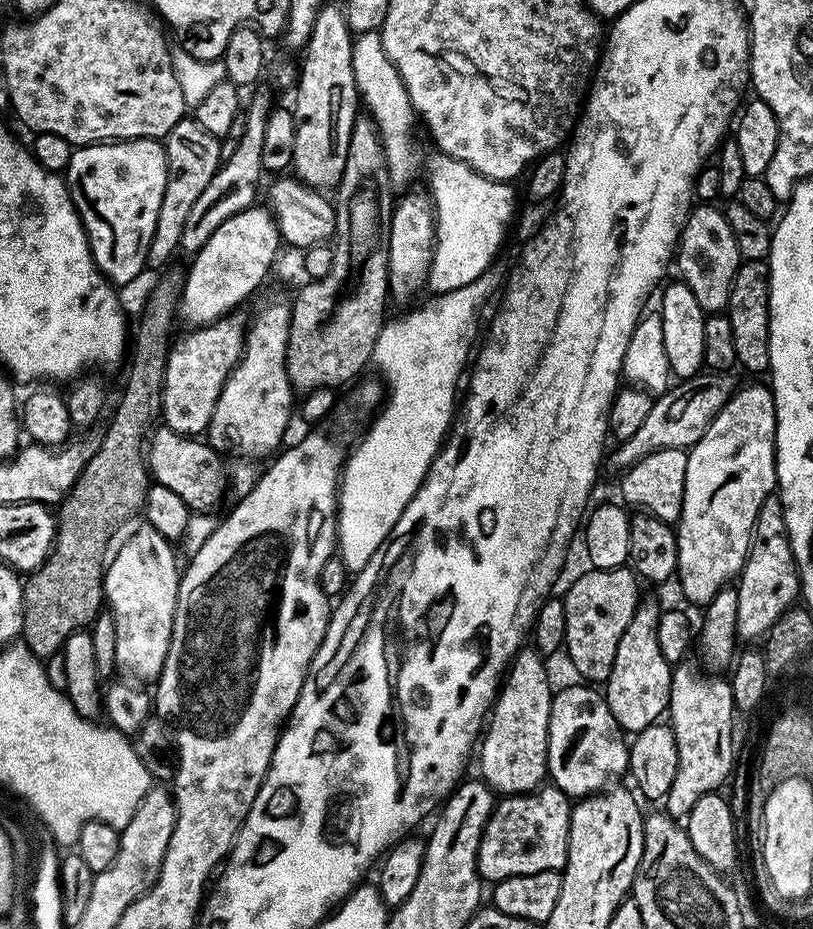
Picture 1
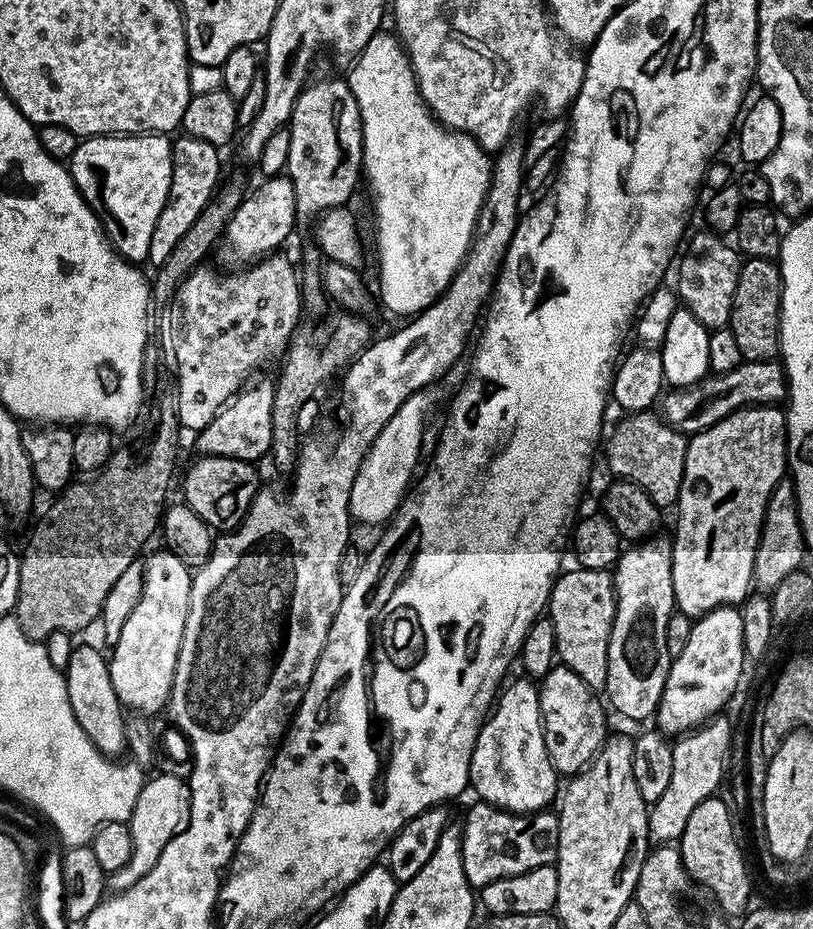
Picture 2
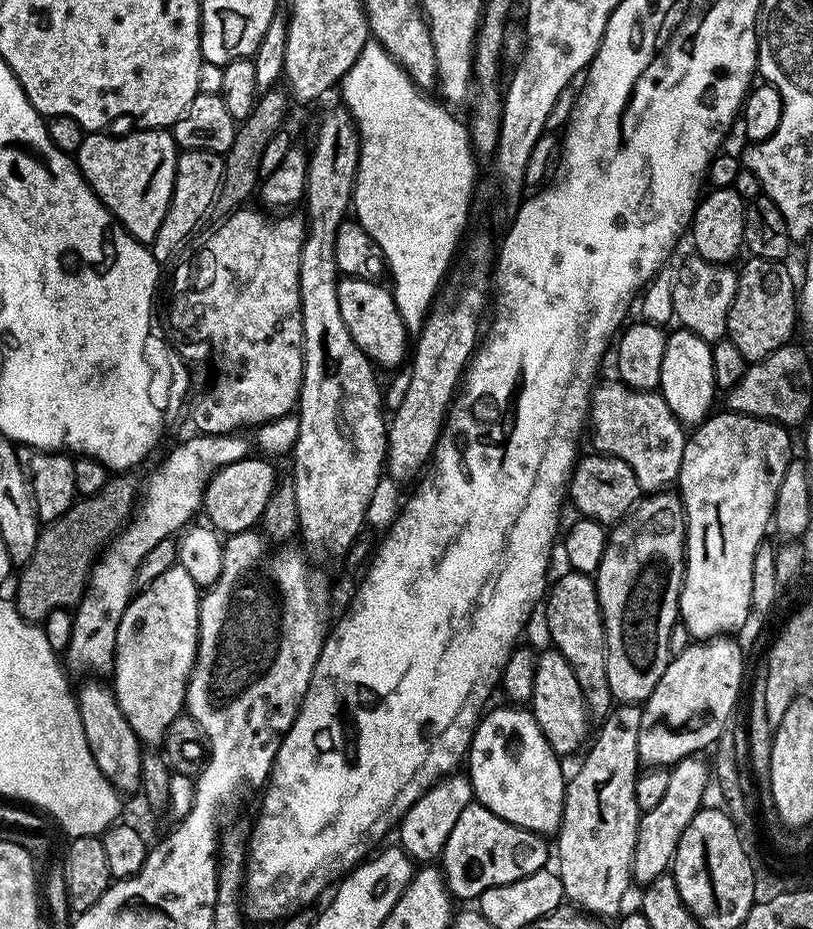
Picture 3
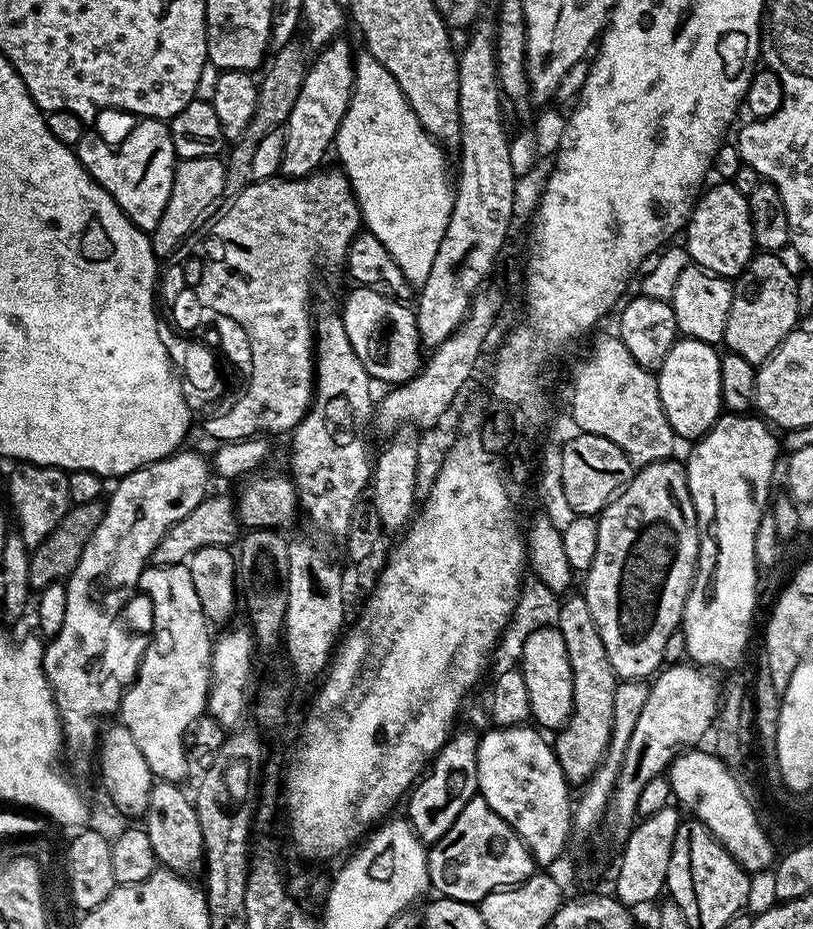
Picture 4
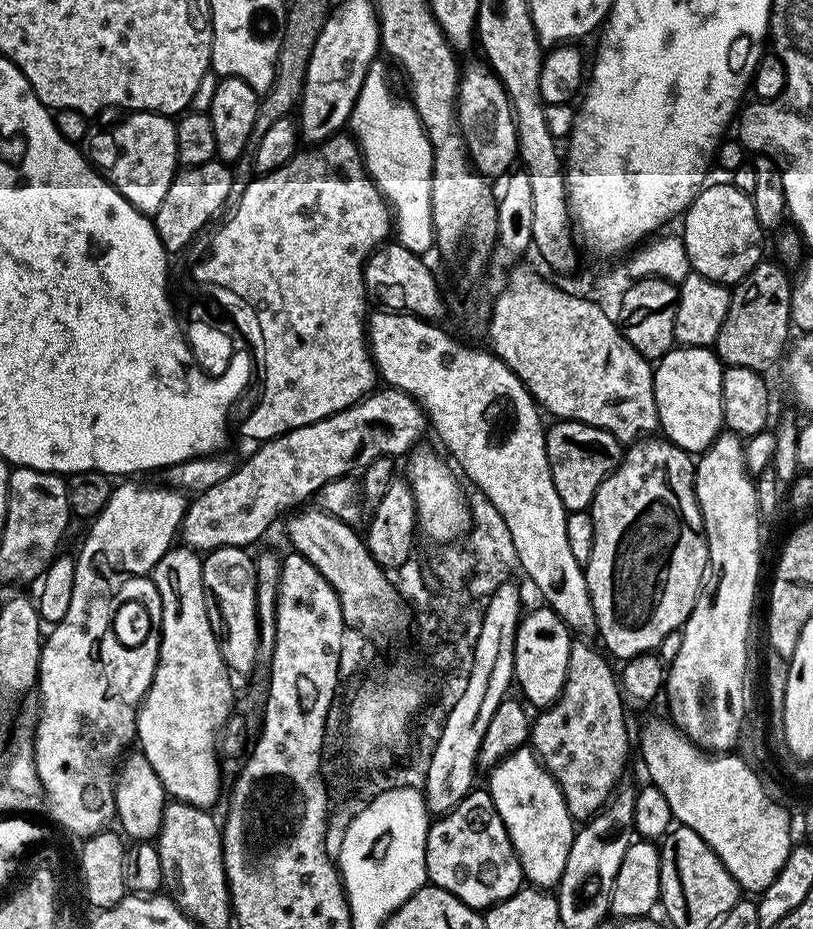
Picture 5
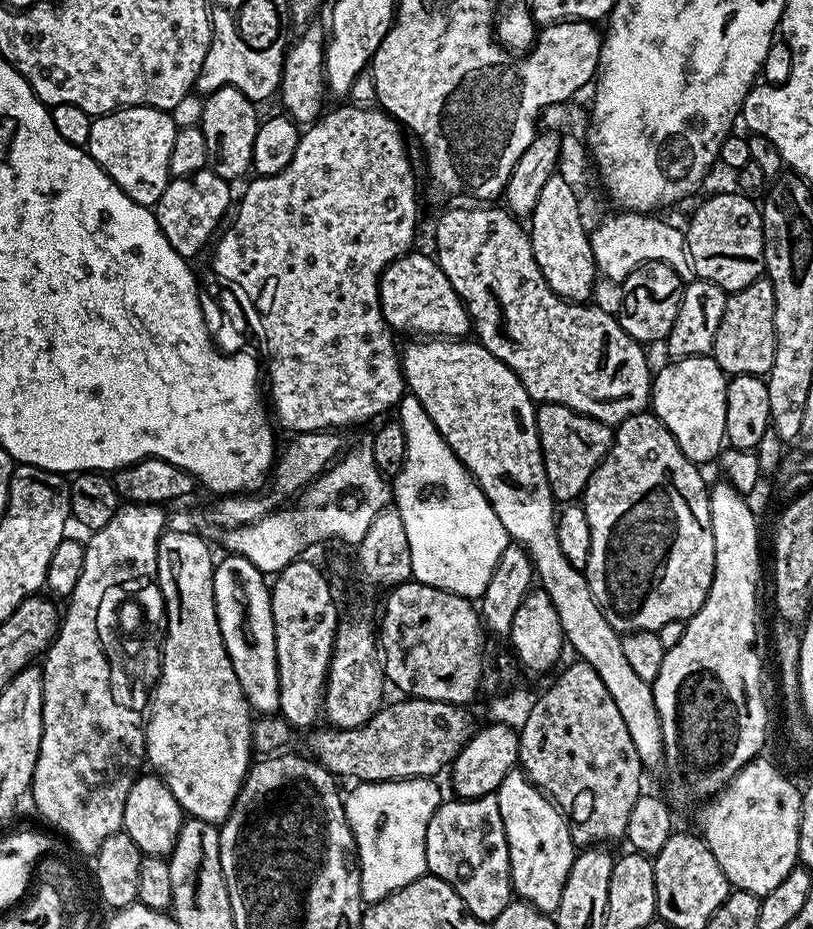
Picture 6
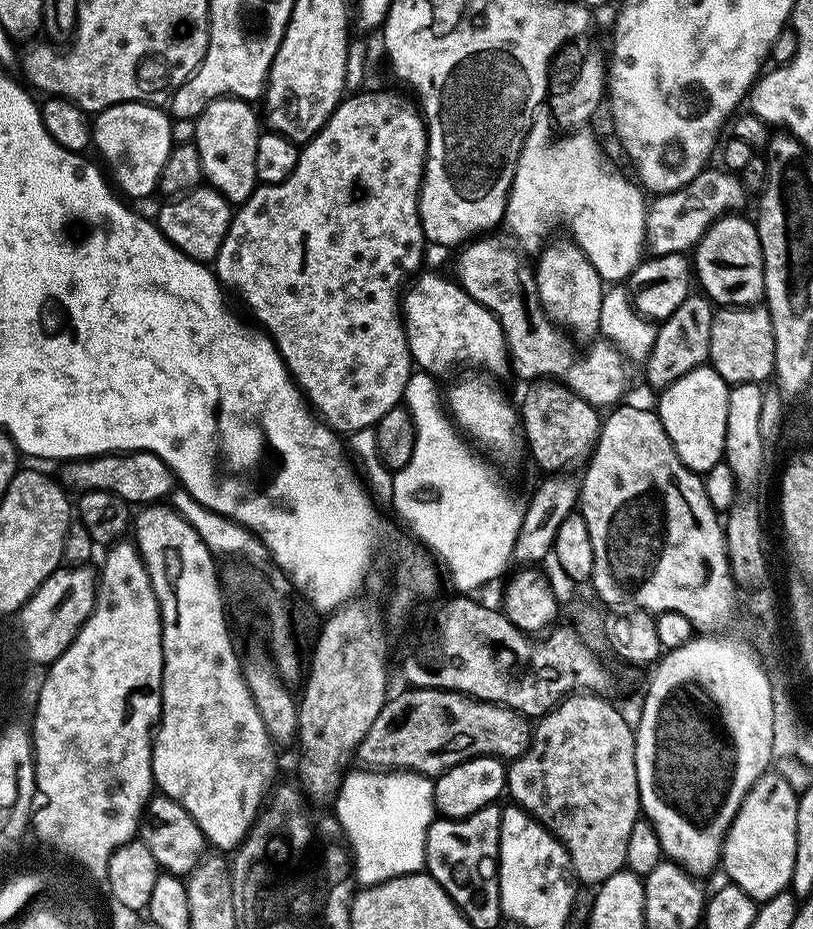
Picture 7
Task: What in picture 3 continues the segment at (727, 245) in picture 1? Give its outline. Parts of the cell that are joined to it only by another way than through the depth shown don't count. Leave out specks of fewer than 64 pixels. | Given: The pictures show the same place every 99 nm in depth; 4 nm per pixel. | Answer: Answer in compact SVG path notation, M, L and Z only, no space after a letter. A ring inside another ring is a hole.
M693 255L674 275L674 320L683 331L698 334L698 338L715 342L728 335L728 315L736 293L735 267L715 264L701 256Z

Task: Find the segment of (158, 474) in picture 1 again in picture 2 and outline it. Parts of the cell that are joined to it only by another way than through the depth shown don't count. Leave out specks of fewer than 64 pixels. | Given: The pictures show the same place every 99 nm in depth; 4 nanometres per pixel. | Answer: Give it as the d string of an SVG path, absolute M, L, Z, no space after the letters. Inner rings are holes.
M201 455L200 460L196 460L188 469L184 472L184 496L182 496L183 503L190 506L190 510L194 510L194 514L198 514L198 518L202 518L202 522L206 522L208 527L213 530L231 530L239 526L240 523L244 521L244 515L250 510L250 506L254 502L256 493L261 491L262 484L260 484L260 476L256 473L257 465L255 463L249 462L247 460L235 460L229 456L206 456Z

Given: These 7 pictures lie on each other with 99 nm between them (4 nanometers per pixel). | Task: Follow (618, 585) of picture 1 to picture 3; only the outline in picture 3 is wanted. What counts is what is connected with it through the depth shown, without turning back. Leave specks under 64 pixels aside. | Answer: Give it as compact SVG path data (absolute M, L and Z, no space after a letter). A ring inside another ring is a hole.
M565 571L565 576L556 580L556 585L546 592L544 620L548 623L548 636L552 639L551 647L570 662L578 686L582 686L584 700L588 703L589 713L593 717L603 718L612 711L614 701L610 690L610 678L606 678L606 658L608 643L604 629L604 615L598 602L596 581L587 572Z

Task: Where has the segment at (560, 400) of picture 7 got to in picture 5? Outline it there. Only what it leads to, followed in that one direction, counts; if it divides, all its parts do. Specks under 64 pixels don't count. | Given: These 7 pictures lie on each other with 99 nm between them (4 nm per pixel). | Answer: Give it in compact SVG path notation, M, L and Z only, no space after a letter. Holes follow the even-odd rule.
M557 419L546 432L546 454L550 462L550 474L554 478L554 490L562 498L567 512L583 512L591 509L592 499L604 479L620 465L625 449L614 434L598 426L590 426L577 420Z

